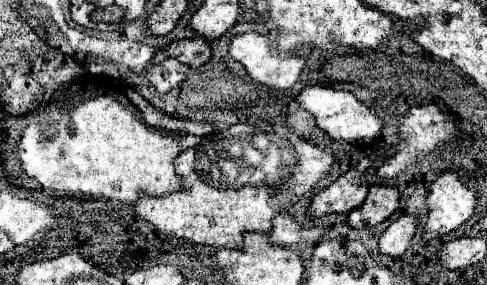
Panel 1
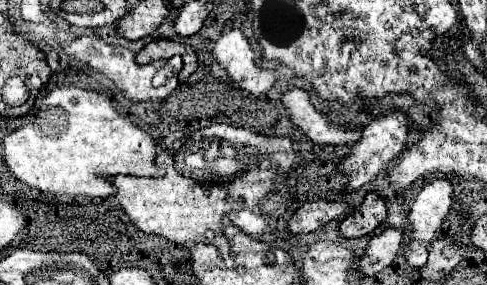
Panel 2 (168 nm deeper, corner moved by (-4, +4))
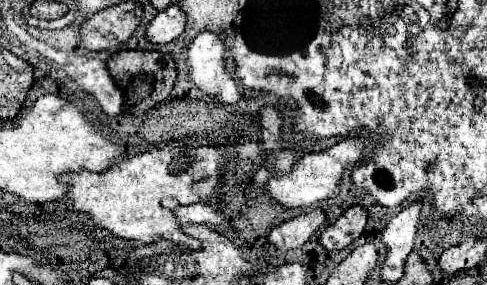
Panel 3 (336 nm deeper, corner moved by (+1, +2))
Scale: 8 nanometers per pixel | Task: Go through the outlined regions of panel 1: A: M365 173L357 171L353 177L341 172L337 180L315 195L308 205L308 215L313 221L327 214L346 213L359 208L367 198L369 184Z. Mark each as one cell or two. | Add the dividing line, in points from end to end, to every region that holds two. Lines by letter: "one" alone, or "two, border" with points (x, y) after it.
A: one

